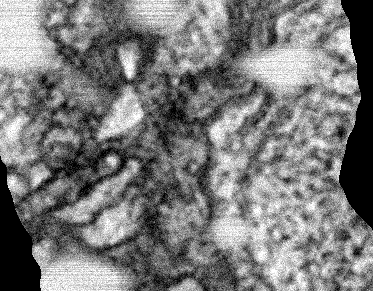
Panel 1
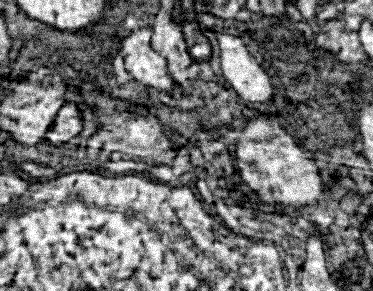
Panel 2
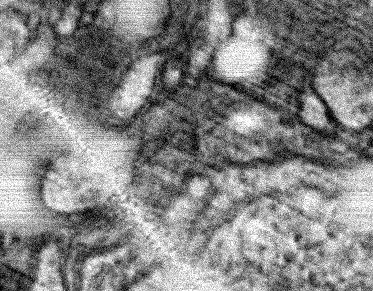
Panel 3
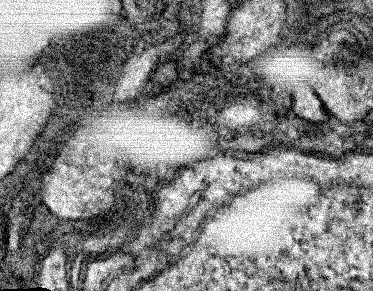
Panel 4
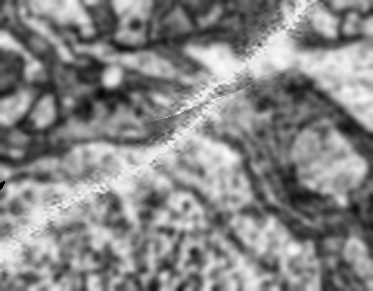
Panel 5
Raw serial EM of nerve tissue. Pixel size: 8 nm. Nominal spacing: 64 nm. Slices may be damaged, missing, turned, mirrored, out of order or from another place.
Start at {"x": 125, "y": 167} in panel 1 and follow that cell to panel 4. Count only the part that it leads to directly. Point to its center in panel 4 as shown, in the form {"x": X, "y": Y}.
{"x": 204, "y": 9}

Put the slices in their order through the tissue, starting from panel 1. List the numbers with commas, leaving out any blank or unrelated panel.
1, 2, 3, 4, 5

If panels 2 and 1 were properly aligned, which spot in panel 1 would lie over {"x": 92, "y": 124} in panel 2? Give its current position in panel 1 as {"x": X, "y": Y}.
{"x": 179, "y": 265}

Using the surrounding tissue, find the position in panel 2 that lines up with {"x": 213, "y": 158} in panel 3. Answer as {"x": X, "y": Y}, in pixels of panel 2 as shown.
{"x": 168, "y": 167}

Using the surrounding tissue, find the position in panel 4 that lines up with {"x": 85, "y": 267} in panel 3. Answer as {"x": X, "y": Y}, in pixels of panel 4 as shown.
{"x": 90, "y": 273}

